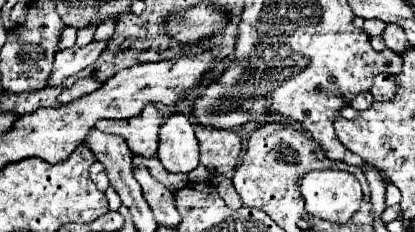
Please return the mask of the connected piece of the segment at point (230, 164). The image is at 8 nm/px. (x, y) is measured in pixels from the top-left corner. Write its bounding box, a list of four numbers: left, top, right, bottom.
[194,126,240,174]

